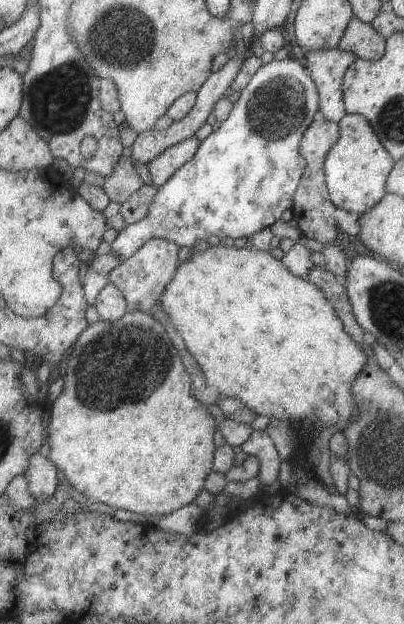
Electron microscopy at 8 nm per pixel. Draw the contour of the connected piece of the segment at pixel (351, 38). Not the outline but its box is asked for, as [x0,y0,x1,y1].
[336,17,385,61]

